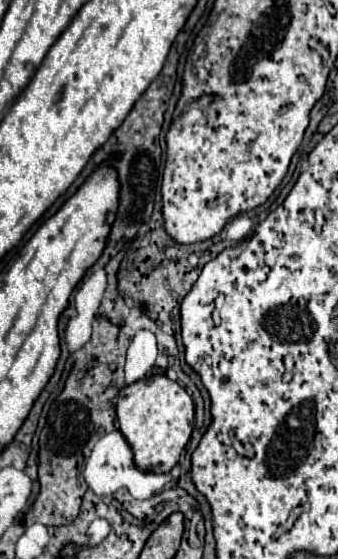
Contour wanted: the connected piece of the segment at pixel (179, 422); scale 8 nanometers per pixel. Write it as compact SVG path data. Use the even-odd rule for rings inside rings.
M156 374L120 390L116 418L120 434L134 452L136 468L142 472L164 474L178 464L178 458L190 440L194 424L194 402L178 382L168 380L164 374Z

